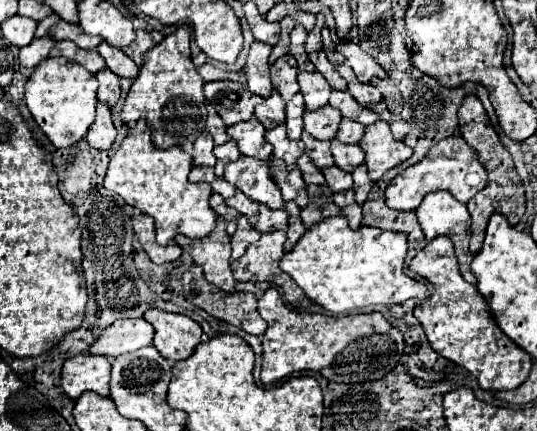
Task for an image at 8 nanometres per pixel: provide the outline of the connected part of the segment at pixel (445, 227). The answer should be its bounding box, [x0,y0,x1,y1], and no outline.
[416,192,476,284]

